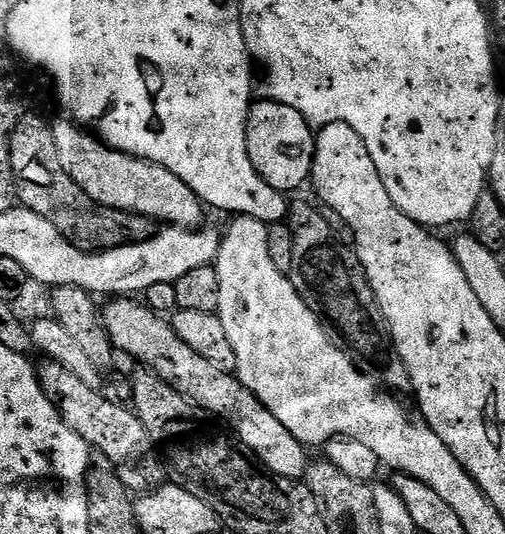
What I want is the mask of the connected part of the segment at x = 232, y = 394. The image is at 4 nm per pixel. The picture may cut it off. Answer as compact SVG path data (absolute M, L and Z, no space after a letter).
M118 296L101 307L102 327L110 335L110 343L115 351L135 358L145 369L160 375L176 392L180 392L188 400L192 400L200 408L204 408L219 423L225 424L234 437L239 438L261 462L276 476L301 479L307 473L307 447L258 398L229 370L216 368L216 364L204 360L200 352L192 352L180 336L176 336L173 325L163 315L157 314L149 306L130 296Z

